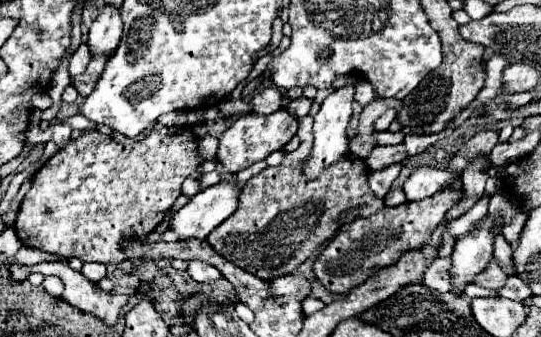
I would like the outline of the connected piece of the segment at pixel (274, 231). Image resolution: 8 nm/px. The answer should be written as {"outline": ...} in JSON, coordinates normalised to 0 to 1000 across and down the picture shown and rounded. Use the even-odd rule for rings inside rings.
{"outline":[[[567,341],[567,347],[560,347],[560,353],[553,359],[553,389],[549,389],[549,401],[553,401],[553,412],[556,412],[556,430],[553,430],[553,442],[549,442],[549,448],[542,448],[542,484],[534,484],[534,490],[530,490],[530,484],[519,484],[519,490],[512,490],[512,496],[494,496],[494,501],[486,501],[482,513],[475,513],[475,519],[468,519],[468,525],[464,525],[464,531],[460,531],[460,537],[457,537],[457,543],[449,549],[449,561],[442,567],[442,620],[434,620],[434,632],[431,632],[431,638],[427,638],[423,650],[416,650],[416,656],[412,656],[412,662],[409,662],[405,674],[397,674],[397,680],[394,680],[394,691],[386,691],[386,703],[383,703],[383,715],[386,715],[386,727],[394,727],[394,739],[401,739],[401,751],[409,751],[409,763],[416,763],[420,774],[427,774],[427,780],[434,780],[438,792],[445,792],[445,798],[453,798],[453,804],[460,804],[460,810],[468,810],[471,822],[482,822],[482,828],[490,828],[490,834],[501,834],[501,828],[508,828],[508,822],[516,822],[516,816],[530,816],[530,810],[538,810],[538,804],[542,804],[542,798],[549,798],[549,792],[553,792],[553,786],[556,786],[556,780],[560,780],[560,774],[564,774],[564,769],[567,769],[567,763],[571,763],[571,757],[575,757],[575,751],[579,751],[579,745],[582,745],[582,739],[586,739],[590,727],[597,727],[597,721],[601,721],[601,715],[604,715],[608,703],[616,703],[616,691],[619,691],[619,685],[627,680],[627,668],[630,668],[630,650],[627,650],[627,638],[630,638],[634,626],[641,626],[641,620],[649,620],[649,614],[667,614],[667,626],[656,626],[656,638],[645,638],[645,656],[649,656],[649,650],[652,650],[652,644],[660,644],[660,638],[664,638],[664,644],[682,644],[682,638],[689,638],[689,632],[697,632],[697,626],[701,626],[701,620],[708,614],[708,596],[704,596],[704,591],[697,591],[697,585],[689,579],[689,567],[682,561],[682,543],[678,543],[678,513],[682,513],[682,507],[678,507],[678,496],[671,490],[671,478],[667,478],[664,466],[652,466],[652,460],[638,460],[638,466],[634,466],[630,478],[623,478],[623,484],[616,484],[616,490],[608,490],[608,496],[604,496],[604,501],[601,501],[601,507],[597,507],[597,513],[590,519],[590,531],[582,531],[582,537],[567,537],[567,531],[560,525],[560,513],[556,513],[556,484],[560,484],[560,478],[564,478],[564,466],[571,460],[571,442],[575,442],[575,424],[579,424],[579,389],[575,389],[575,377],[579,377],[579,347],[571,347],[571,341]],[[464,709],[468,709],[468,721],[475,721],[475,715],[479,715],[479,721],[471,727],[475,739],[468,739],[468,745],[460,745],[460,715],[464,715]]]}

